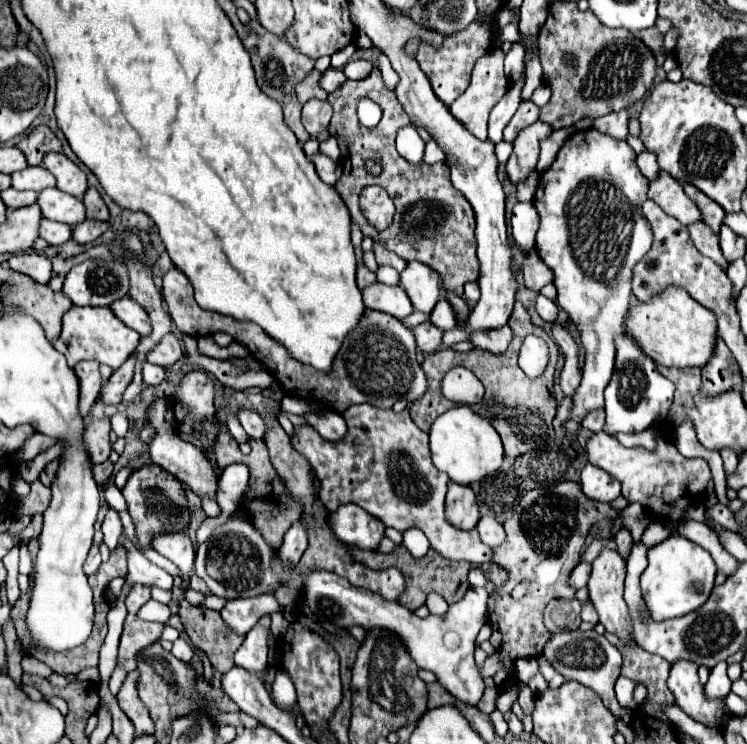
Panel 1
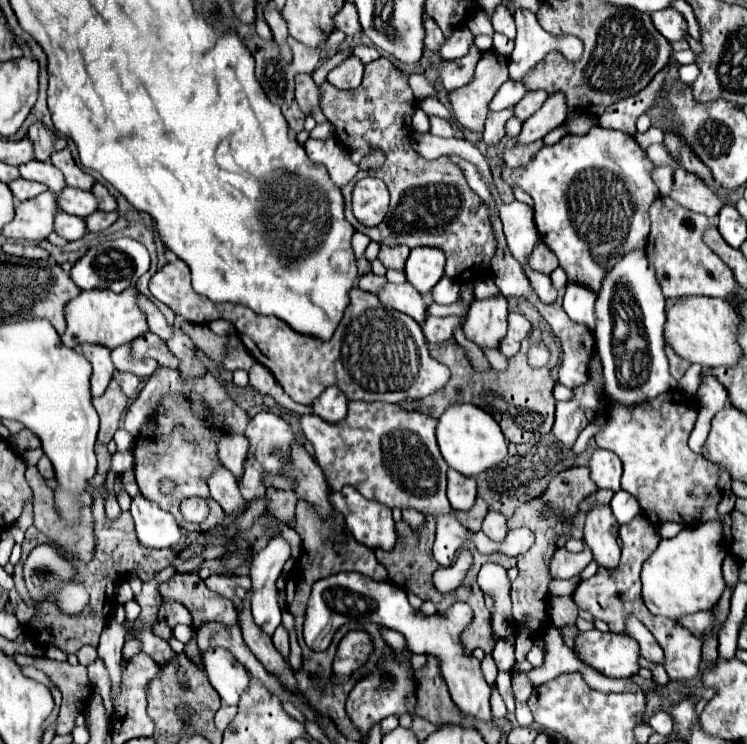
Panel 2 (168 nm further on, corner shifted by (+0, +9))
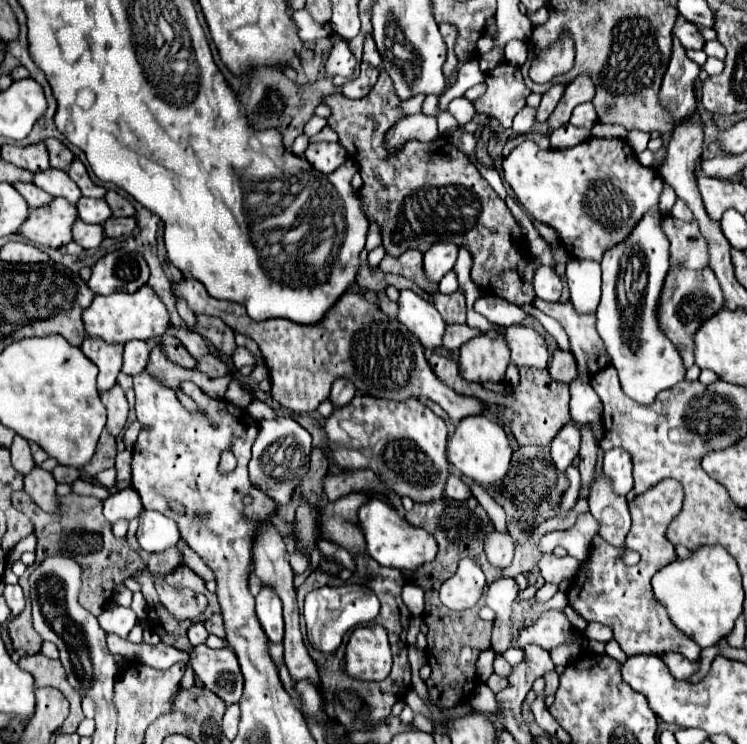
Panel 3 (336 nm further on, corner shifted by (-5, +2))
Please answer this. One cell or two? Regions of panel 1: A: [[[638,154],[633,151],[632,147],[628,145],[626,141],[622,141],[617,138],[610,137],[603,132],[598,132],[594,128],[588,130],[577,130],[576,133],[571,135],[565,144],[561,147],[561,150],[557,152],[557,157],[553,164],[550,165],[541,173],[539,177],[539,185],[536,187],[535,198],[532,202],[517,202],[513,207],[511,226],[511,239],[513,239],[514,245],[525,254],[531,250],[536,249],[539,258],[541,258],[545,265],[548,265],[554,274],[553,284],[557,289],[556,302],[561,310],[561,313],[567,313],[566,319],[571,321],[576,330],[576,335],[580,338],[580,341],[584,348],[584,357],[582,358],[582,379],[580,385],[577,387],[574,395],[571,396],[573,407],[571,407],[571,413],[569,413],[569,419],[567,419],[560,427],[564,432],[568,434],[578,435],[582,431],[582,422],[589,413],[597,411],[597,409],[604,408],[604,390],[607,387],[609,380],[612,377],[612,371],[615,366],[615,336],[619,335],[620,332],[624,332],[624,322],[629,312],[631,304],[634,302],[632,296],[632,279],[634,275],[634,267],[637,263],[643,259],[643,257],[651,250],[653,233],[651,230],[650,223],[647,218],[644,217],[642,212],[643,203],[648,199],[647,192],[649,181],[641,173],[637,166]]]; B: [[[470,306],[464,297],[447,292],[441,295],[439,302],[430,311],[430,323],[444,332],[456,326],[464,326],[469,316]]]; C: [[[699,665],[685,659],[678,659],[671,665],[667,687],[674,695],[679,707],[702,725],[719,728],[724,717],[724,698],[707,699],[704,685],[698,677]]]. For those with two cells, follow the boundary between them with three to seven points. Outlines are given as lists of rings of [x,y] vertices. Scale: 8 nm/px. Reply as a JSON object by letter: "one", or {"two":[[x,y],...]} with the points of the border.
{"A":{"two":[[532,202],[539,217],[539,226],[535,234],[535,248]]},"B":{"two":[[445,295],[446,300],[455,313],[458,325]]},"C":"one"}

